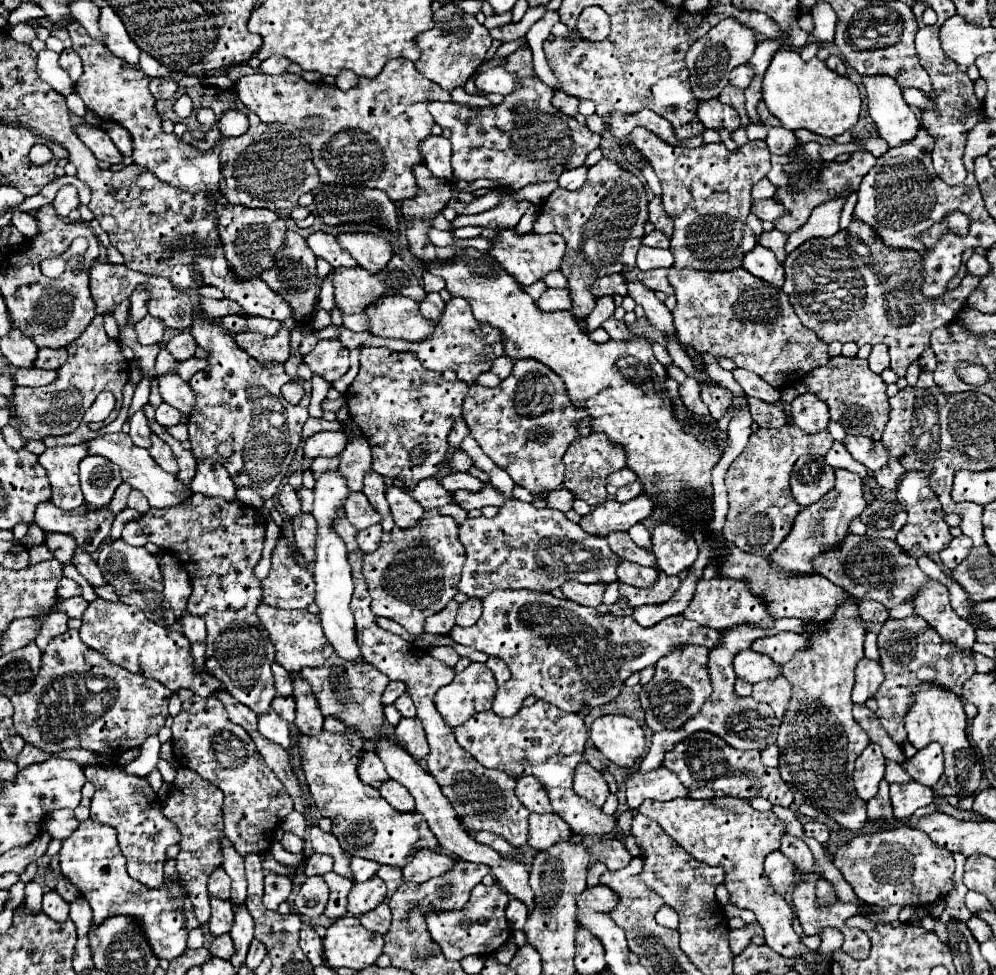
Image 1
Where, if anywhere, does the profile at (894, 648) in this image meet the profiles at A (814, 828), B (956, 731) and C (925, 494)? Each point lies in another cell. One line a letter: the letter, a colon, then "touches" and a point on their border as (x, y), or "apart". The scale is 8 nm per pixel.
A: apart
B: touches (914, 702)
C: apart

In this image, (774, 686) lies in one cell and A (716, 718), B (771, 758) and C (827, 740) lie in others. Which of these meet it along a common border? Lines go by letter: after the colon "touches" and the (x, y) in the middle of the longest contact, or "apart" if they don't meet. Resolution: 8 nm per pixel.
A: touches (768, 705)
B: apart
C: touches (790, 693)

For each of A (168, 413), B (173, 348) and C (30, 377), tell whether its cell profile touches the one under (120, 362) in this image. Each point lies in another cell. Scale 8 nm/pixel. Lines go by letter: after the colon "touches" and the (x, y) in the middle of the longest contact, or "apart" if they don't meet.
A: apart
B: apart
C: touches (41, 385)

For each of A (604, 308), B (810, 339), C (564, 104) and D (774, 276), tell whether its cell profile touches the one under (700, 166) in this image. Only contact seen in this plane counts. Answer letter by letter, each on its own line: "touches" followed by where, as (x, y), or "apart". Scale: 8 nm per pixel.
A: apart
B: touches (705, 269)
C: apart
D: touches (745, 254)

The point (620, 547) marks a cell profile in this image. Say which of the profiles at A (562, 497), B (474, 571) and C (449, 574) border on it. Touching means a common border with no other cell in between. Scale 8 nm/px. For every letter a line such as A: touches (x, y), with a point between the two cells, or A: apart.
A: apart
B: touches (611, 549)
C: apart

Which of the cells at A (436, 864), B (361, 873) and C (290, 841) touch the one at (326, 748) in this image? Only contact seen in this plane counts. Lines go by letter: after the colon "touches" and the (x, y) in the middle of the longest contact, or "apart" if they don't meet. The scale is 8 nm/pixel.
A: touches (419, 850)
B: touches (368, 859)
C: apart

